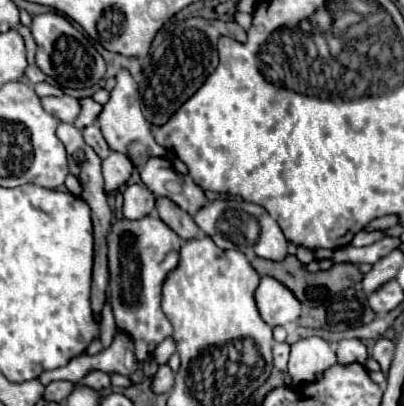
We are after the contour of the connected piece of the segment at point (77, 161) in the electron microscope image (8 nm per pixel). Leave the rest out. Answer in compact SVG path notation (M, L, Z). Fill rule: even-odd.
M60 123L58 129L56 129L56 135L58 139L64 143L66 147L66 153L68 153L68 167L70 167L70 173L74 177L80 179L82 183L82 193L80 197L90 205L92 209L92 225L94 225L94 273L92 273L92 309L96 313L96 321L100 321L100 311L104 307L104 301L106 301L106 287L108 287L108 259L106 259L106 233L108 233L108 227L110 227L110 219L112 219L112 211L110 211L110 205L108 205L108 199L106 199L106 191L104 191L104 179L102 179L102 167L100 167L100 157L94 153L94 149L84 143L84 137L82 137L82 131L76 129L74 125L70 123Z

